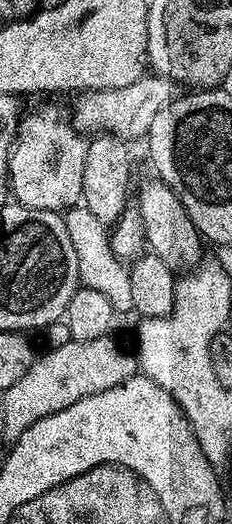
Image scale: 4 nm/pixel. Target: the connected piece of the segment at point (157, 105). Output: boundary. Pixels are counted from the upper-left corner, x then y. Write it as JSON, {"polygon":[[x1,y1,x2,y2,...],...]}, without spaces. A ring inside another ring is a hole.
{"polygon":[[153,72,142,76,135,84,127,84,127,88,86,90,72,99,71,121,85,136,118,134,126,140,144,139,151,128,151,120,155,120,155,116,159,116,159,112,163,112,163,108,173,102,173,89,175,83,172,78]]}

